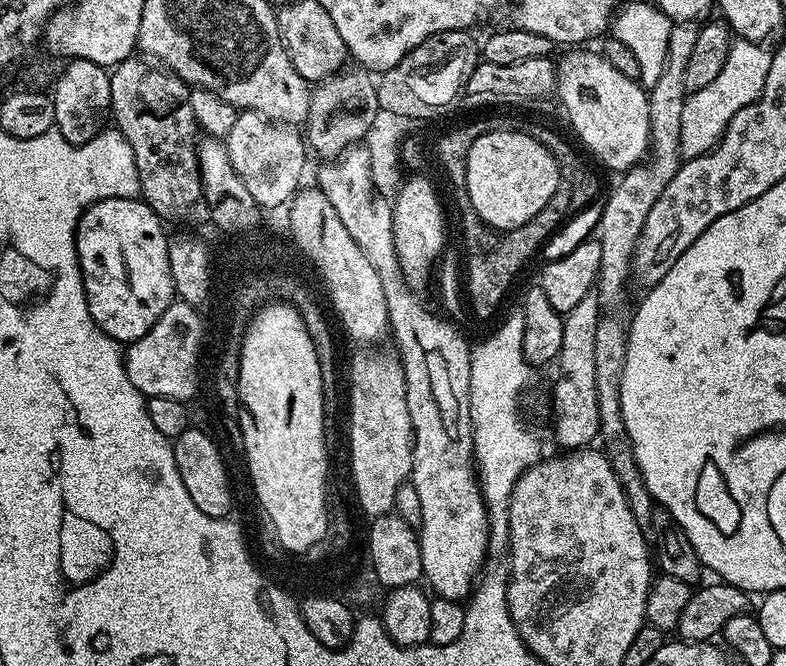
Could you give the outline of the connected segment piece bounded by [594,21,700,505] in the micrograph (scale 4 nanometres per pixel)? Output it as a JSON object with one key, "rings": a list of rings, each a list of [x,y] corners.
{"rings":[[[681,21],[670,27],[669,50],[666,51],[666,64],[658,82],[647,89],[648,109],[650,110],[650,140],[648,155],[643,161],[627,169],[624,176],[616,184],[616,189],[604,200],[604,209],[598,227],[598,239],[602,246],[602,266],[600,276],[596,280],[595,291],[600,294],[600,313],[598,322],[598,335],[594,338],[594,386],[598,389],[598,418],[600,419],[599,443],[602,445],[604,457],[610,462],[622,490],[626,494],[626,502],[630,505],[637,503],[636,496],[641,496],[646,502],[652,500],[652,495],[644,485],[642,470],[638,470],[638,462],[634,458],[634,450],[630,442],[630,434],[626,432],[626,422],[622,422],[622,370],[626,366],[626,346],[628,345],[628,326],[630,323],[629,309],[624,309],[624,291],[628,288],[628,276],[633,275],[632,255],[636,249],[638,238],[642,234],[642,226],[646,226],[646,216],[650,210],[654,210],[654,202],[662,198],[662,190],[670,186],[670,178],[678,174],[682,163],[680,150],[680,135],[682,134],[682,110],[684,102],[689,95],[686,90],[686,65],[690,63],[690,54],[698,42],[700,28],[693,21]]]}

